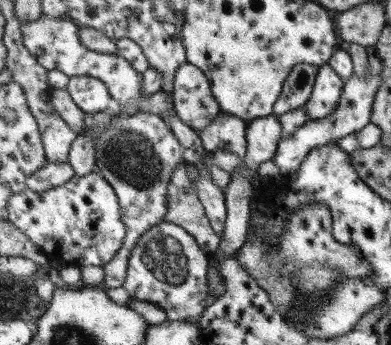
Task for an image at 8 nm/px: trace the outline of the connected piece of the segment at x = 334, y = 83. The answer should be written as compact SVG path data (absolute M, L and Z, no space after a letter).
M329 63L319 69L313 94L306 103L308 121L326 119L334 115L334 110L339 109L339 99L343 95L346 80Z

